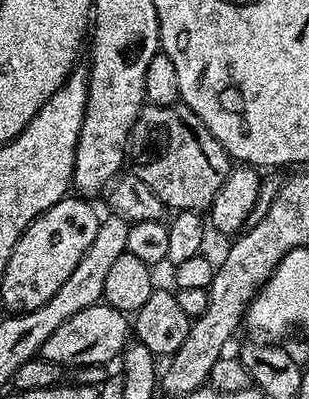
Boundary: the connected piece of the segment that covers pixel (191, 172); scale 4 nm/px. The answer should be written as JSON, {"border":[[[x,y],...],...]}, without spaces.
{"border":[[[182,103],[143,107],[131,131],[129,164],[135,167],[132,168],[134,176],[141,178],[168,210],[200,214],[210,209],[217,190],[225,186],[233,167],[231,156],[221,142],[217,142],[205,122]]]}

